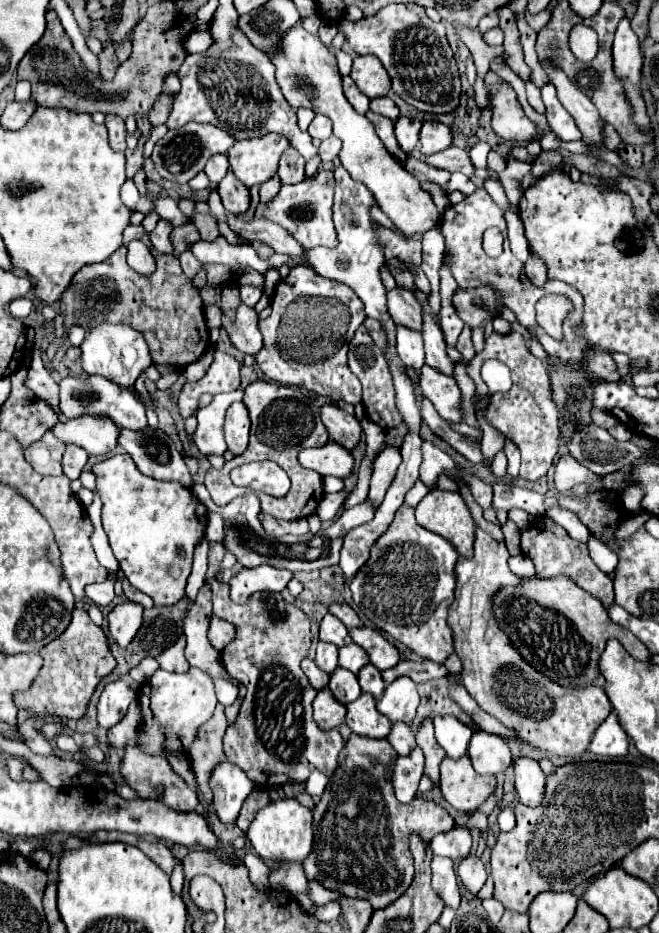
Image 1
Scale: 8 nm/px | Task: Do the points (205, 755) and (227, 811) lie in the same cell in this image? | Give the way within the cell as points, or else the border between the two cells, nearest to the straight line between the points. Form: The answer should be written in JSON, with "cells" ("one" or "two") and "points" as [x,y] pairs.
{"cells":"two","points":[[213,802],[213,792],[209,781],[214,768],[227,759]]}

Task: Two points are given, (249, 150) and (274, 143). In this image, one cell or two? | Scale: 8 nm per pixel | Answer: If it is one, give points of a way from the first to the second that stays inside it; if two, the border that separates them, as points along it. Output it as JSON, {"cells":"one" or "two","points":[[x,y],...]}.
{"cells":"one","points":[[261,153]]}

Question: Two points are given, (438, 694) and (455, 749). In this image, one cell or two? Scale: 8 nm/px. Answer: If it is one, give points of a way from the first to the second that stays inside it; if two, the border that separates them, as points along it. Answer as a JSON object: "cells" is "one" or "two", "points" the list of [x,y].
{"cells":"two","points":[[433,719],[439,715],[452,715],[455,716],[458,720],[460,720],[460,722],[466,724],[466,726],[469,726],[473,731]]}

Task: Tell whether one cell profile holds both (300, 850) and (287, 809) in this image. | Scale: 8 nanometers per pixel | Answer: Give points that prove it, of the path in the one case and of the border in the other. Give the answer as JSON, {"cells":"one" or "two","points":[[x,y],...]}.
{"cells":"one","points":[[289,821]]}

